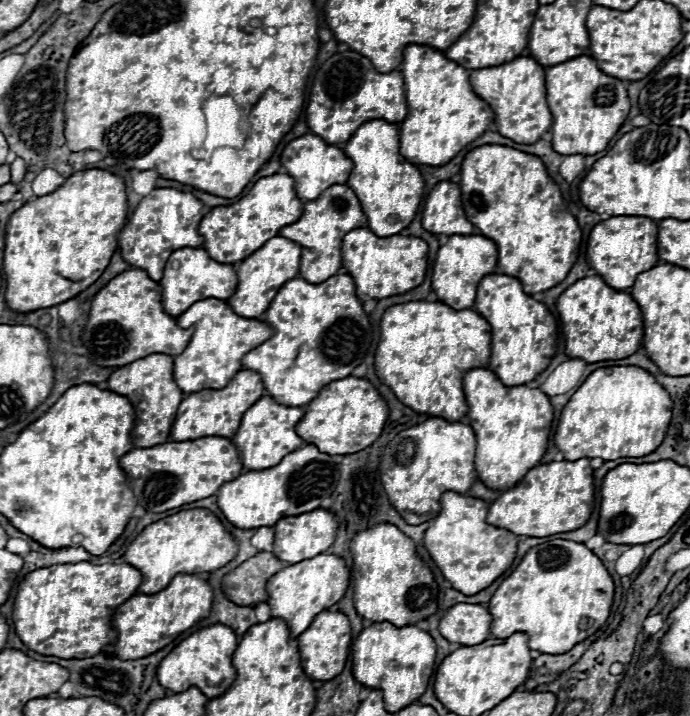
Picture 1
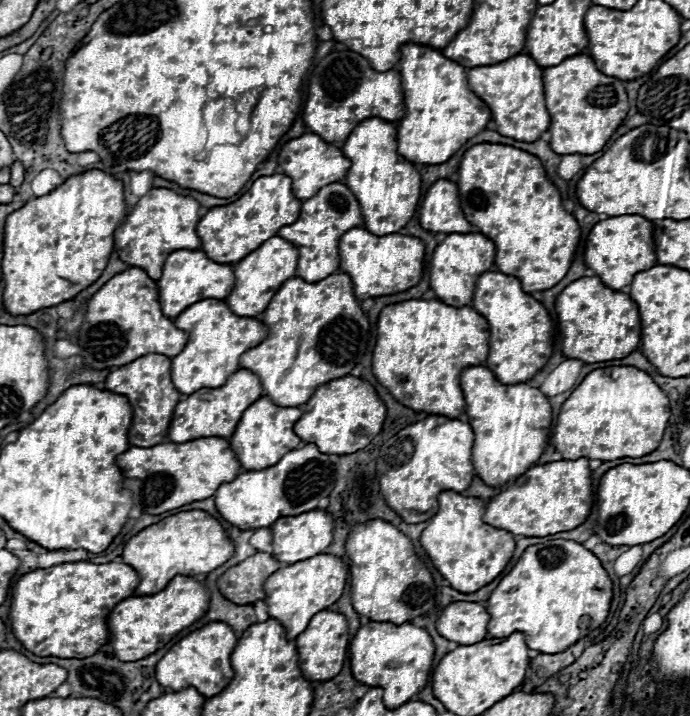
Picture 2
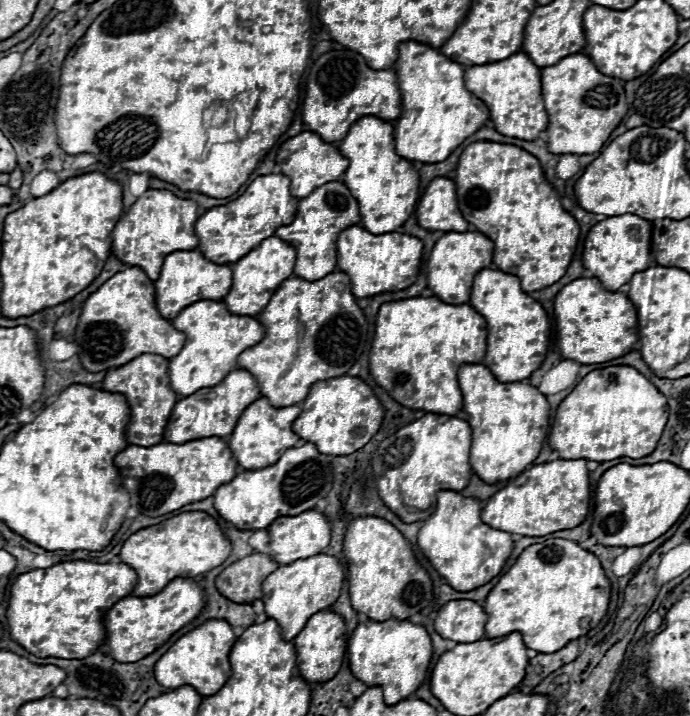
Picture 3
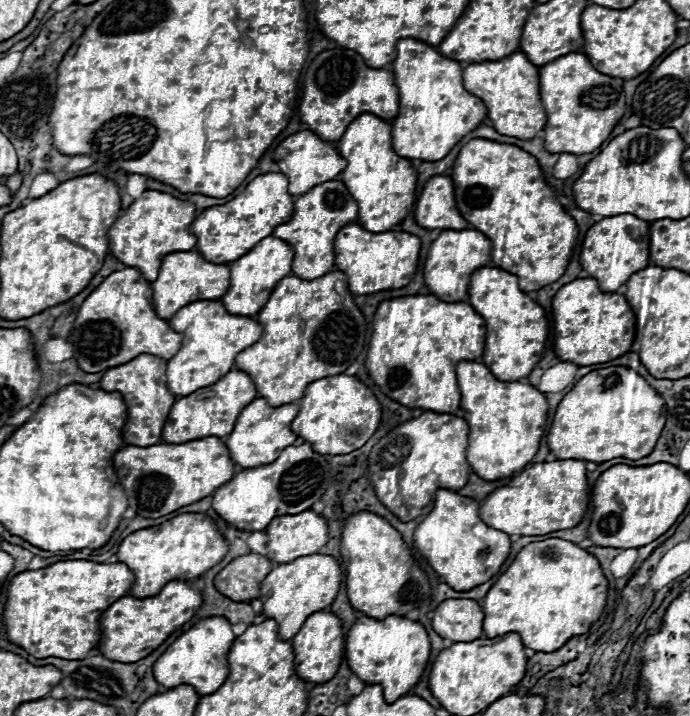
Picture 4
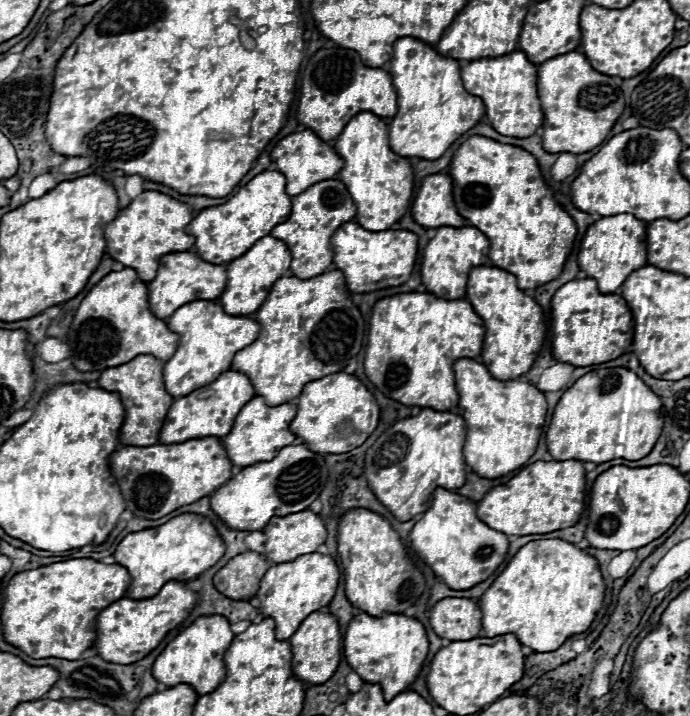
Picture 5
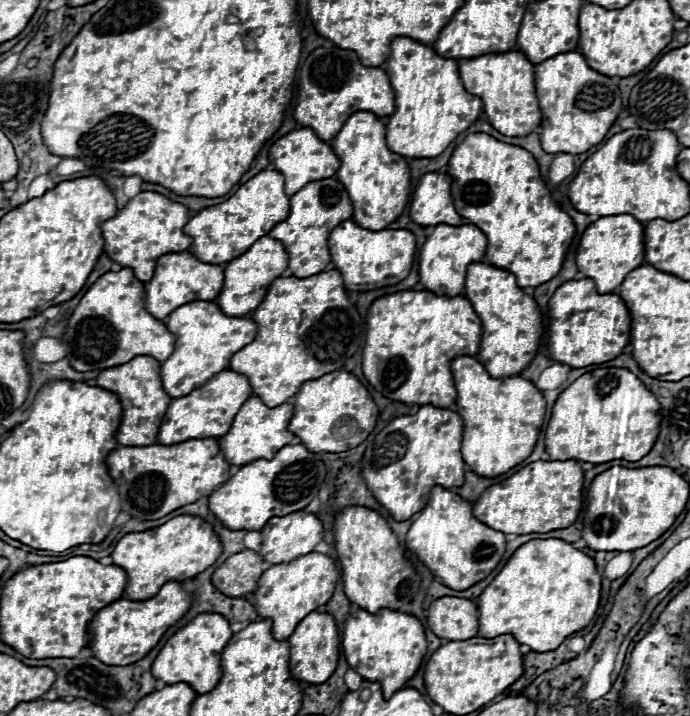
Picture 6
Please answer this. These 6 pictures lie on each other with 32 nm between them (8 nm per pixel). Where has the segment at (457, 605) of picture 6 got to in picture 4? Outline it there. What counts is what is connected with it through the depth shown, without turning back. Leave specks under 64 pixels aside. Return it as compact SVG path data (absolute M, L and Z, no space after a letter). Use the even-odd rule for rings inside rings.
M444 600L432 618L434 630L452 642L482 638L484 612L476 600Z

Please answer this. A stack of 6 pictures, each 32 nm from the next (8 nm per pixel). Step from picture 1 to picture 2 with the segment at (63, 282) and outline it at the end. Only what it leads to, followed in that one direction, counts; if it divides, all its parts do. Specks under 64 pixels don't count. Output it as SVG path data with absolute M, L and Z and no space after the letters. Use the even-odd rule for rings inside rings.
M102 170L70 176L54 192L12 212L6 220L2 258L6 312L16 316L50 308L96 282L114 250L114 232L124 216L124 184Z

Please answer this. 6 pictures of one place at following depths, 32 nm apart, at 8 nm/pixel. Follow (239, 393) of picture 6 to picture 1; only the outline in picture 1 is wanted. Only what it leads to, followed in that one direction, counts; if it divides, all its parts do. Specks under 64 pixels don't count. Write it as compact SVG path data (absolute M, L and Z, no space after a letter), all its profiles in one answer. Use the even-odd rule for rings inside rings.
M240 370L240 374L236 374L236 378L232 378L232 382L220 390L200 390L200 392L188 394L178 408L170 438L176 442L198 440L204 436L232 438L240 428L244 412L262 396L264 396L264 384L260 374L256 374L254 370Z

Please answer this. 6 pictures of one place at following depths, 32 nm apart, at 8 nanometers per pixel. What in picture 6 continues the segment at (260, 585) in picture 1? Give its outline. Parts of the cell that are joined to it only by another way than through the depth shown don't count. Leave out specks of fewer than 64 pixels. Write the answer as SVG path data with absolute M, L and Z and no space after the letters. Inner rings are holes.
M244 550L230 556L212 576L214 586L230 598L246 598L258 588L258 580L268 564L258 552Z

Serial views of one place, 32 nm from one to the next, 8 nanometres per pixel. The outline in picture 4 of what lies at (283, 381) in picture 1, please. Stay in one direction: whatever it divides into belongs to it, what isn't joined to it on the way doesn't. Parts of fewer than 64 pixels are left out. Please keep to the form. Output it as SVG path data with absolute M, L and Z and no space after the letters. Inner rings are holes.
M328 272L318 280L302 280L288 276L278 282L266 306L256 314L256 320L264 326L260 342L248 346L236 356L236 370L248 372L258 388L258 394L268 400L270 406L284 406L300 400L314 380L336 376L346 372L346 368L358 358L366 346L368 324L360 308L354 304L354 298L348 290L348 278L344 272Z

